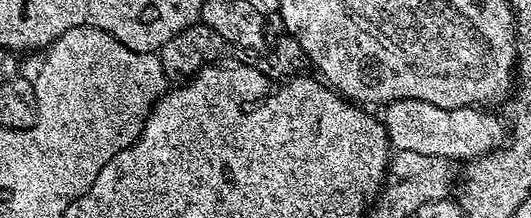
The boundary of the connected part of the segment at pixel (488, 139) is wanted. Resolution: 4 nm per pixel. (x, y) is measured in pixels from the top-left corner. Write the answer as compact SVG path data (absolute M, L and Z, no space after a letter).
M402 99L383 106L382 120L393 150L418 151L418 155L434 155L453 163L464 163L474 157L485 157L505 144L505 122L488 112L476 107L447 109L434 107L434 103L422 99Z

